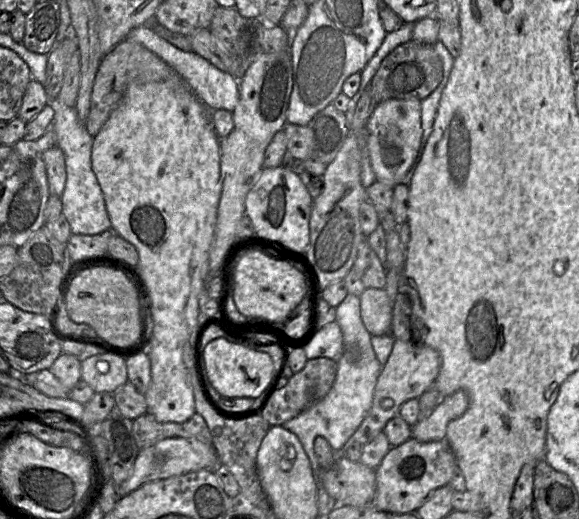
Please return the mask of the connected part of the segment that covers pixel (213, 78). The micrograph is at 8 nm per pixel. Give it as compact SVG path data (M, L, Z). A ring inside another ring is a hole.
M141 25L132 29L126 37L155 53L173 67L190 85L198 99L209 109L225 109L233 112L239 101L239 81L231 74L214 66L194 51L183 51L160 37L152 26Z

